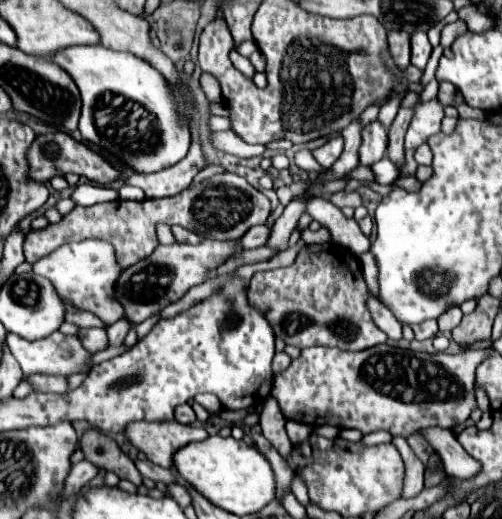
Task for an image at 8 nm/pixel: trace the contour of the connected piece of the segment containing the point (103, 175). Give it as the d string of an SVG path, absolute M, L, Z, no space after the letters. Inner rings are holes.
M56 131L56 133L46 133L46 135L38 135L28 151L28 159L30 159L30 173L36 181L48 181L54 175L66 175L66 173L76 173L82 175L98 185L110 185L114 181L120 179L118 169L108 163L100 153L96 153L94 149L90 149L86 143L80 143L76 139L72 139L68 133Z

